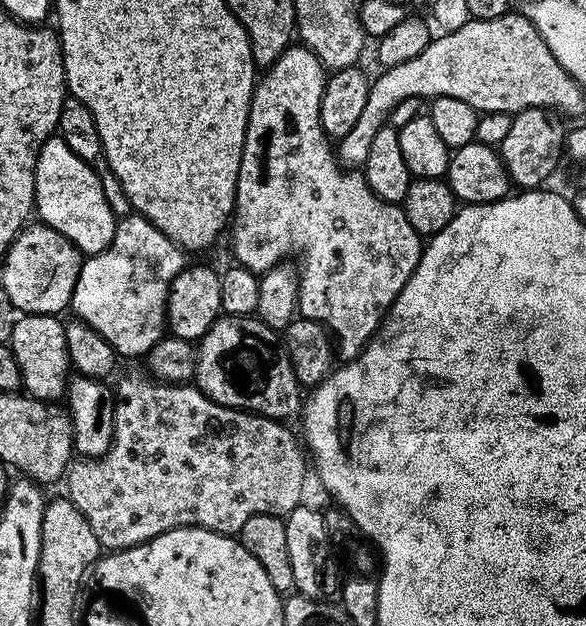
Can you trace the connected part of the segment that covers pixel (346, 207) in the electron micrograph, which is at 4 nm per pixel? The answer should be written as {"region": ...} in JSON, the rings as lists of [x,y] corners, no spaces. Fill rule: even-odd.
{"region":[[[301,43],[292,44],[291,48],[285,50],[273,64],[266,66],[264,73],[267,74],[264,77],[262,74],[256,80],[255,93],[251,97],[251,106],[249,107],[249,119],[247,120],[247,130],[245,131],[241,167],[239,168],[239,178],[235,188],[235,211],[233,220],[229,225],[231,253],[235,256],[234,260],[238,264],[244,265],[249,272],[256,275],[268,273],[274,265],[291,259],[287,257],[299,257],[299,265],[297,264],[299,275],[298,316],[308,317],[310,321],[317,322],[318,325],[322,325],[324,329],[334,334],[338,344],[341,346],[342,356],[344,353],[344,358],[350,359],[361,352],[363,346],[378,331],[379,325],[391,310],[391,304],[395,302],[397,295],[401,295],[401,287],[405,287],[405,283],[409,283],[409,275],[413,275],[413,271],[421,259],[425,241],[424,238],[420,237],[419,232],[415,230],[413,223],[409,223],[402,204],[393,201],[382,201],[371,190],[369,183],[363,178],[362,172],[352,171],[341,164],[332,142],[327,134],[324,133],[319,122],[319,104],[321,103],[321,95],[323,94],[327,77],[325,76],[323,65],[317,59],[317,55],[313,55]]]}

